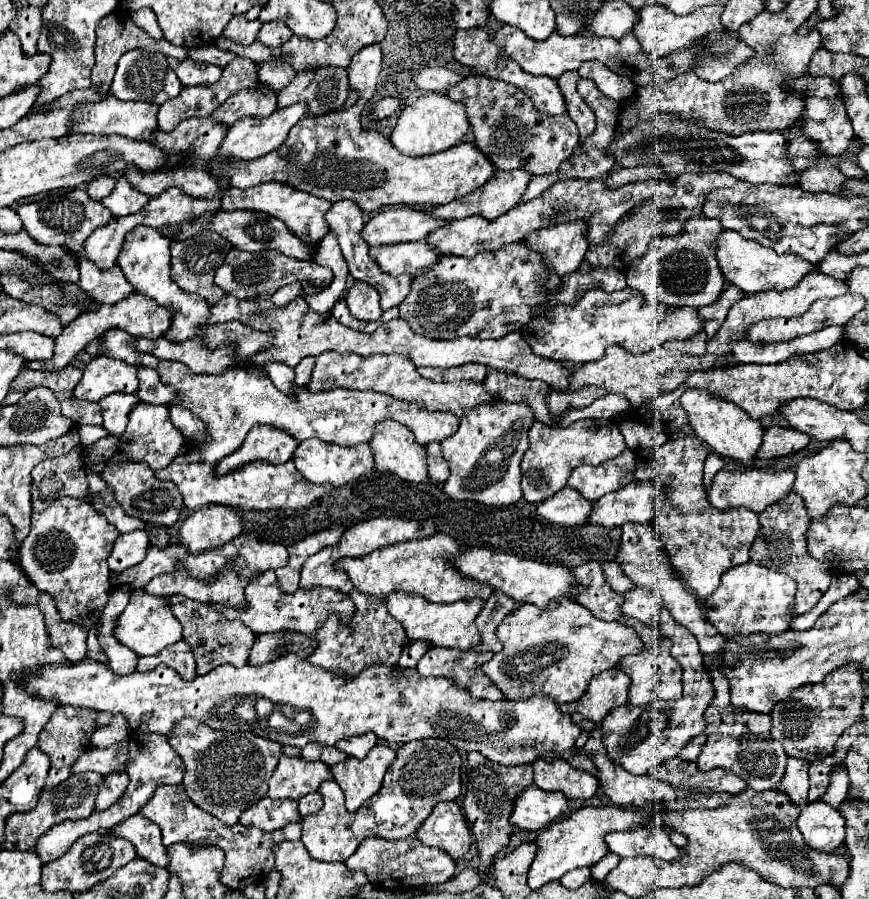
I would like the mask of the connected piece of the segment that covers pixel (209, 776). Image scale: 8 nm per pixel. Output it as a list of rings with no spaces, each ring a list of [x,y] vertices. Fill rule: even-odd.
[[[183,718],[167,734],[167,740],[185,762],[183,786],[189,798],[225,824],[237,824],[243,810],[267,796],[267,782],[283,754],[277,742],[245,732],[213,730],[201,726],[195,718]]]

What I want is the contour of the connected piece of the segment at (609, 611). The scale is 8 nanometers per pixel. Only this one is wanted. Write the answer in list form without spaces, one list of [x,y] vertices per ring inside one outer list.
[[[587,562],[573,568],[579,588],[575,590],[577,602],[591,610],[601,620],[619,620],[621,618],[621,598],[623,594],[615,592],[597,562]]]

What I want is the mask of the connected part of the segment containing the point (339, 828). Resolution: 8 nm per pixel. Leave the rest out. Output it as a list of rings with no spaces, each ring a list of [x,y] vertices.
[[[431,738],[403,744],[389,766],[389,772],[385,772],[381,790],[363,802],[353,814],[347,812],[343,792],[335,788],[333,780],[323,782],[319,792],[323,798],[323,808],[313,816],[303,818],[301,842],[315,860],[343,862],[369,836],[401,840],[415,834],[435,804],[455,800],[461,794],[461,756],[457,748],[443,740]]]

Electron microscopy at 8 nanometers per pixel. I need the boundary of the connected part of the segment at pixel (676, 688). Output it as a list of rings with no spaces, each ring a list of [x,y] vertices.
[[[625,618],[623,624],[629,624],[631,628],[637,630],[637,634],[643,640],[643,652],[635,654],[635,656],[625,656],[619,662],[619,670],[625,672],[631,678],[631,686],[629,686],[629,702],[631,704],[651,704],[657,700],[663,702],[671,702],[681,698],[683,692],[683,684],[681,684],[681,666],[677,664],[677,660],[673,660],[673,656],[669,654],[671,644],[659,644],[657,640],[663,638],[661,630],[657,630],[657,626],[645,626],[645,622],[637,622],[633,618]]]

